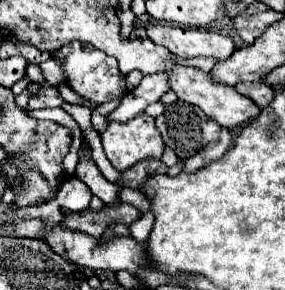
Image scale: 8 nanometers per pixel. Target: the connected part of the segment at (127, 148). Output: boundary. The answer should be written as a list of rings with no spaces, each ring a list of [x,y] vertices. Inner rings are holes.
[[[139,114],[129,122],[109,122],[107,130],[101,134],[103,150],[117,172],[131,168],[135,162],[163,154],[163,140],[155,126],[155,118],[149,114]]]

